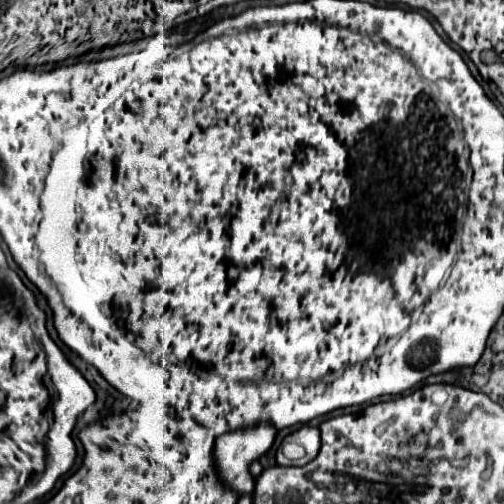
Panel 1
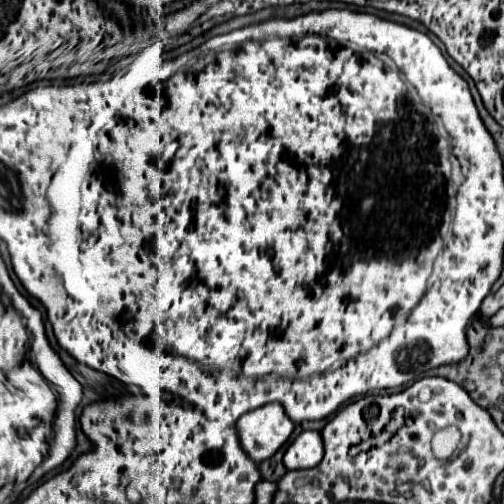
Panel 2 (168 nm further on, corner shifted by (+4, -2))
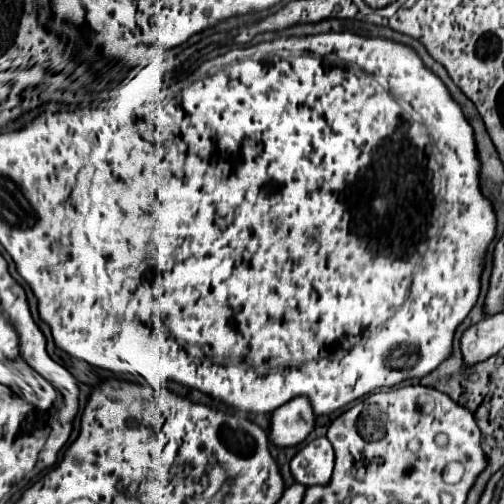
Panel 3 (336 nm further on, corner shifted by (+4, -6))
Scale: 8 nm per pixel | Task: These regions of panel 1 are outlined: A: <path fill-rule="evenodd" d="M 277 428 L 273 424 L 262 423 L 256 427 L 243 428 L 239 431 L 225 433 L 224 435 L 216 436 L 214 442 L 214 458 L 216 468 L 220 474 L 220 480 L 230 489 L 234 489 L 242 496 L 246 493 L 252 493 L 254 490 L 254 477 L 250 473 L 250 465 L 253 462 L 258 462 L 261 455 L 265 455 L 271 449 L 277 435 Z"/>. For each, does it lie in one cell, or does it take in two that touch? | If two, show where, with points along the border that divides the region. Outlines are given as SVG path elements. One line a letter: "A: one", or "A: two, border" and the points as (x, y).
A: one

